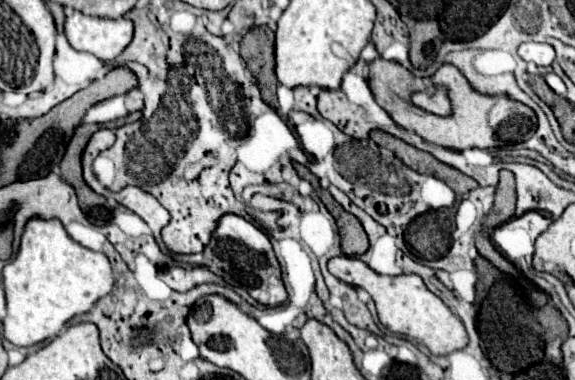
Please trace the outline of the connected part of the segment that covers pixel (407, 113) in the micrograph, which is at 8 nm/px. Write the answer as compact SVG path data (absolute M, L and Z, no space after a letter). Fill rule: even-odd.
M376 58L370 62L370 90L376 102L398 122L402 128L418 134L420 138L440 144L452 150L466 150L466 148L500 148L506 144L524 142L530 134L536 132L538 120L532 108L510 100L508 96L486 96L474 92L470 82L462 72L452 64L442 64L440 70L432 78L416 78L398 62L388 62L384 58ZM430 86L448 86L450 100L452 100L452 116L436 116L420 110L410 102L410 94L416 90L426 90Z

